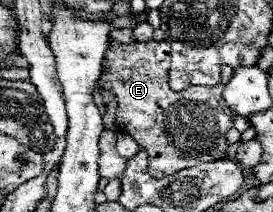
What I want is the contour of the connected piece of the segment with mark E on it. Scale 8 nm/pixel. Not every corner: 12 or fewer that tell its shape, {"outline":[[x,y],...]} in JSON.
{"outline":[[111,41],[103,89],[151,177],[225,157],[215,87],[173,93],[167,41]]}

